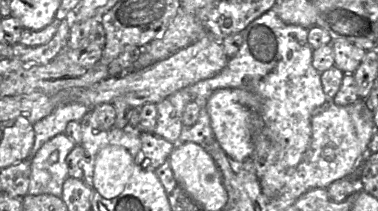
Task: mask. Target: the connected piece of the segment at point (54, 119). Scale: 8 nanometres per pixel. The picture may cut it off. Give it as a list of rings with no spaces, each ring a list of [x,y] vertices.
[[[69,103],[58,106],[50,115],[32,124],[35,141],[29,161],[41,146],[58,134],[64,134],[71,121],[81,121],[91,109],[80,103]]]

